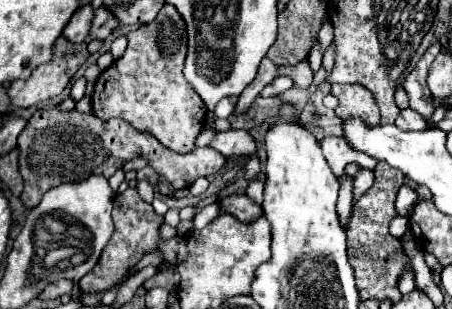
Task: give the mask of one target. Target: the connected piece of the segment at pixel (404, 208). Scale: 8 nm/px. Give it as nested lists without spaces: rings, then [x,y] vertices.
[[[405,183],[405,185],[399,189],[399,193],[397,193],[395,209],[397,209],[397,213],[399,213],[399,215],[409,215],[417,201],[419,201],[419,197],[417,197],[415,189],[411,189],[411,187]]]

